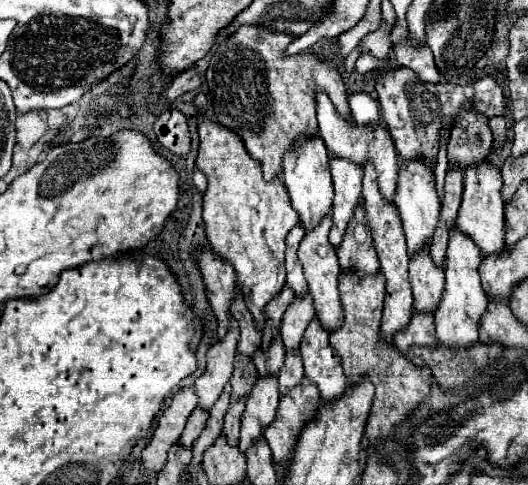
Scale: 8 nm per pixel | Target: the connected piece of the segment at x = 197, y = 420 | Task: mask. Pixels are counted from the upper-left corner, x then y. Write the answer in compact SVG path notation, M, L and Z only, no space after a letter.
M196 407L196 409L192 411L192 415L188 417L188 423L186 423L184 431L182 431L182 437L180 437L180 445L184 445L184 447L192 447L194 439L196 439L196 437L202 433L206 419L208 419L206 411L202 411L202 413L200 413L200 407Z

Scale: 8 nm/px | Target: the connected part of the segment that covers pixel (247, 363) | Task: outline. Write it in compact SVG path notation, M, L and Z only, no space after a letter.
M236 353L236 361L234 361L234 375L230 379L230 385L232 385L232 401L240 399L240 397L246 397L256 381L258 373L256 373L256 367L252 363L250 357L242 355L242 353Z

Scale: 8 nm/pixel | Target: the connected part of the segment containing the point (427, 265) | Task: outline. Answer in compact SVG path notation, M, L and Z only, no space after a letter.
M428 247L410 257L410 285L414 291L414 309L434 311L444 291L444 269L432 261Z

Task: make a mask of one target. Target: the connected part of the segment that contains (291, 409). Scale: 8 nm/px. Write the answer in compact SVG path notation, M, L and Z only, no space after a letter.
M306 377L296 389L290 389L290 393L280 397L276 419L262 431L272 449L274 465L288 467L288 457L292 455L292 447L296 447L296 433L300 433L302 425L310 421L318 405L322 405L320 391L316 383Z

